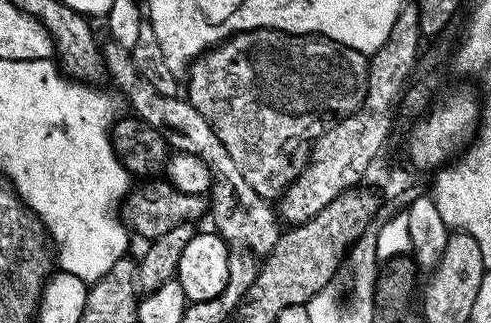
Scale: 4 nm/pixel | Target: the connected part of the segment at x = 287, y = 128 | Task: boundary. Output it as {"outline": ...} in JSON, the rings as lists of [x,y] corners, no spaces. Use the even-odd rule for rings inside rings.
{"outline":[[[268,29],[239,31],[190,64],[188,102],[204,113],[204,121],[216,129],[216,137],[220,137],[220,141],[224,141],[224,149],[228,149],[228,157],[232,157],[240,173],[244,173],[244,181],[248,181],[260,197],[274,201],[301,173],[307,161],[305,154],[282,150],[289,143],[298,143],[301,139],[319,139],[331,123],[353,113],[366,96],[369,68],[368,56],[351,47],[341,47],[331,39],[283,35]]]}

